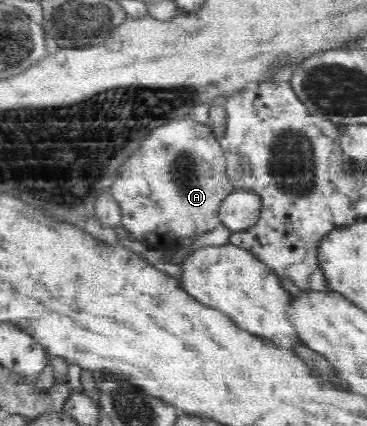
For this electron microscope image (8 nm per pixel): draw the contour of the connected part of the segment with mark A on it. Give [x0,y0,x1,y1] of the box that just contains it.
[110,116,234,242]

